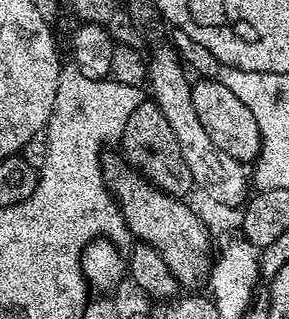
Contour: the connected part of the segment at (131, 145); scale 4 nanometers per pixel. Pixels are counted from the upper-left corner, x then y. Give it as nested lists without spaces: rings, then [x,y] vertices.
[[[146,101],[134,109],[130,121],[126,121],[126,129],[118,137],[118,143],[124,152],[123,158],[133,171],[144,176],[159,191],[177,197],[187,196],[194,184],[190,177],[190,169],[182,158],[182,149],[178,146],[178,137],[174,137],[174,129],[170,129],[170,121],[162,117],[162,109],[151,101]]]

